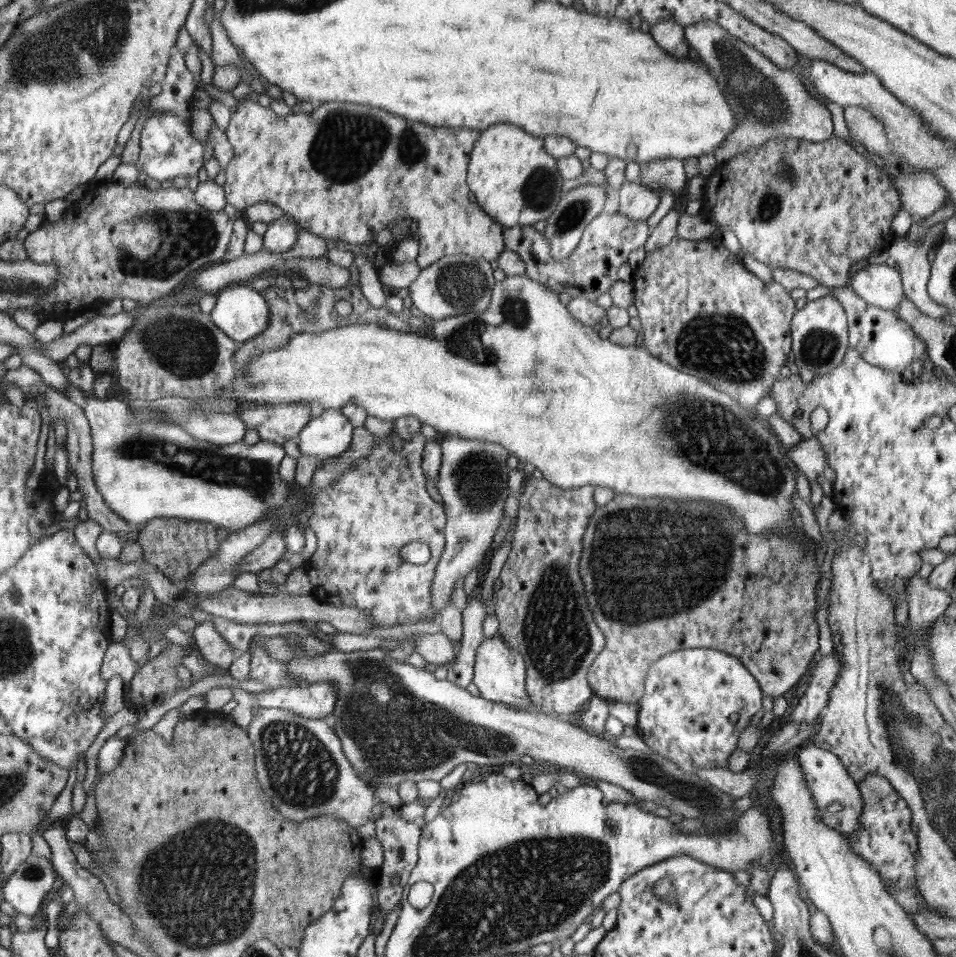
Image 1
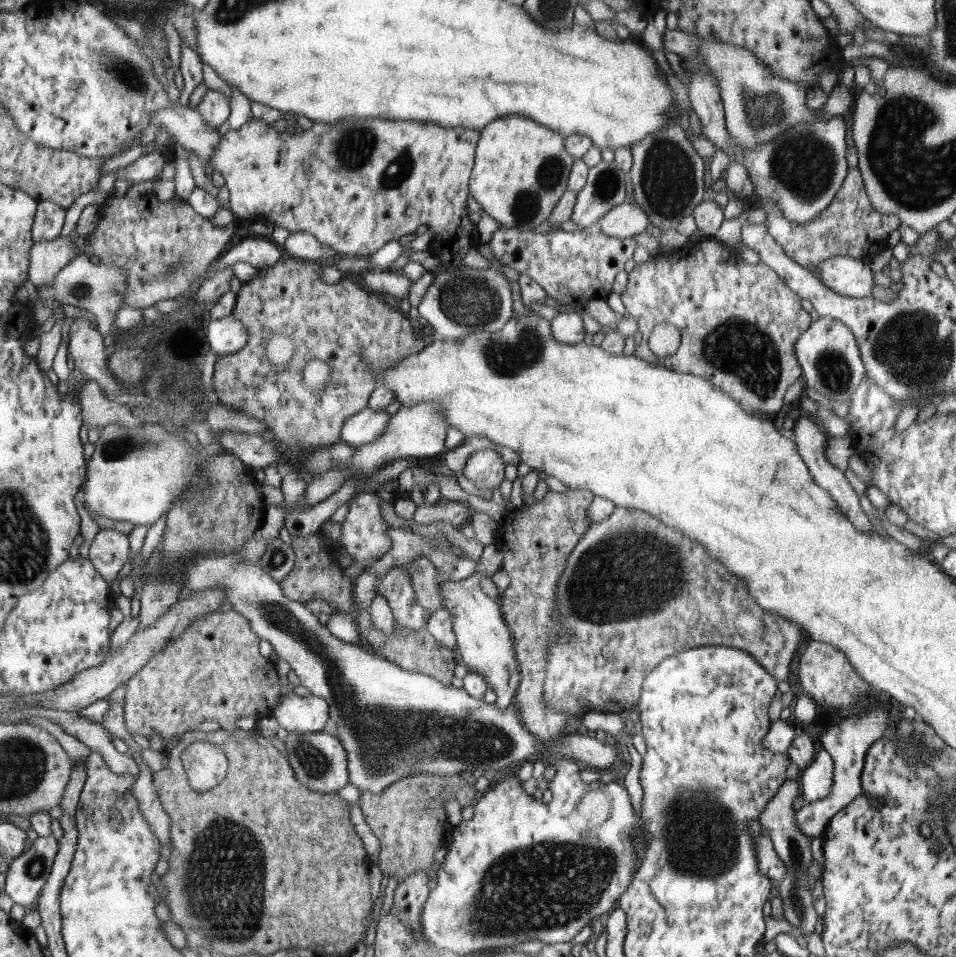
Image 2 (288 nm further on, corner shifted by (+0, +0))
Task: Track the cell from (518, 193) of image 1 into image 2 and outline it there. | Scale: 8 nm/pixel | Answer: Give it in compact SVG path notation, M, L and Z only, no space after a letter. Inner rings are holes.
M503 116L481 130L471 170L471 198L501 228L531 232L543 224L567 192L573 156L565 150L565 136L525 116Z

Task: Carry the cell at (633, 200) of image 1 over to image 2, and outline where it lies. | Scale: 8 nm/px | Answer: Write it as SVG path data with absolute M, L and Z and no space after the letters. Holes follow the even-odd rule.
M619 204L617 208L611 208L607 214L603 214L599 218L599 222L595 224L595 230L601 232L607 238L633 238L641 232L645 232L649 226L649 218L645 216L645 212L633 204Z

